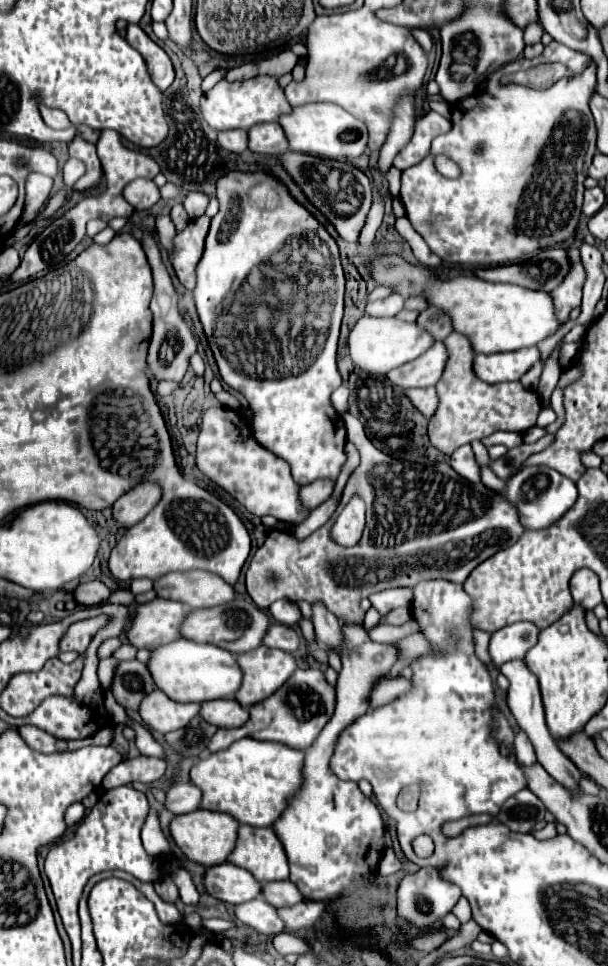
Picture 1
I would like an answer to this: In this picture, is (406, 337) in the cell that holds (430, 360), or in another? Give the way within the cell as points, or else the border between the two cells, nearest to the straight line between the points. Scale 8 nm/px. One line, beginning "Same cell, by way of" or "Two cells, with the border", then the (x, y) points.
Two cells, with the border (386, 376), (391, 369), (400, 367), (423, 355), (425, 351), (433, 347), (436, 341)

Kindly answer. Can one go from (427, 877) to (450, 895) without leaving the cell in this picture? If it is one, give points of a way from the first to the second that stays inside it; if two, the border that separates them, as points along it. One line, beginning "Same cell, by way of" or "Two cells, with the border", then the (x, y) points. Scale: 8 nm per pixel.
Same cell, by way of (439, 889)

